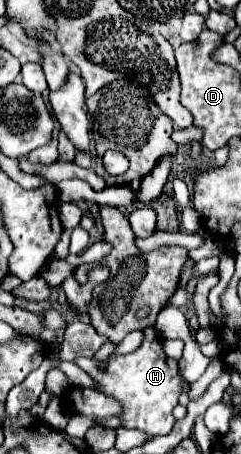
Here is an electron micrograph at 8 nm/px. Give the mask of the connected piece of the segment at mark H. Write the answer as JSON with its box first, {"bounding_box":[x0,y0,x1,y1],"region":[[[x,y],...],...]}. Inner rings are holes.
{"bounding_box":[75,326,189,438],"region":[[[147,326],[143,330],[143,344],[135,352],[111,358],[105,370],[99,370],[97,360],[93,358],[77,358],[75,364],[81,366],[95,380],[97,392],[103,392],[115,398],[119,404],[123,404],[123,414],[119,414],[123,428],[141,430],[151,438],[171,432],[175,424],[175,418],[171,412],[177,406],[179,394],[187,392],[189,386],[183,384],[185,380],[179,374],[177,362],[169,360],[163,354],[161,338],[153,326]]]}

